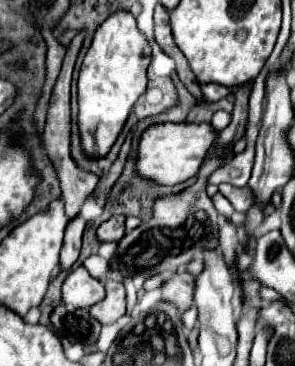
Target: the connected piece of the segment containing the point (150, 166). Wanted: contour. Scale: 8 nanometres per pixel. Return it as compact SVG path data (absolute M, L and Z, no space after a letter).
M159 122L151 124L143 130L137 146L137 158L135 158L135 172L143 180L151 180L157 184L179 184L189 178L193 178L203 158L213 142L217 132L211 124L173 124L173 122Z

